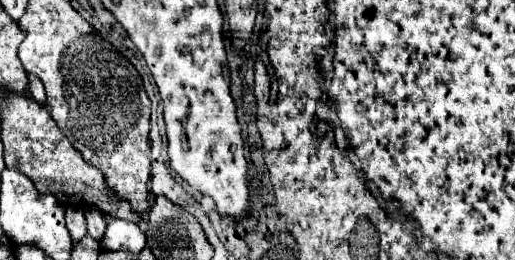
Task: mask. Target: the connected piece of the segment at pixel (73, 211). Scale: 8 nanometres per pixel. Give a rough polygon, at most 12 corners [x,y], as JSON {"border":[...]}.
{"border":[[82,207],[66,209],[66,225],[74,243],[86,235]]}

